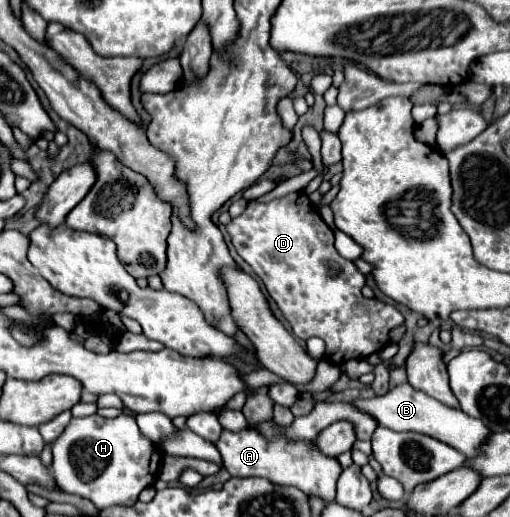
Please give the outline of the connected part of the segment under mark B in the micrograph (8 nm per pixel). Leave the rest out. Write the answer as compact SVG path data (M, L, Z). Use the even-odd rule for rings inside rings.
M399 385L381 397L357 399L357 401L353 401L353 405L361 413L371 415L377 421L377 425L381 425L381 427L387 427L393 431L415 431L415 433L429 435L437 441L443 441L443 443L459 449L467 457L473 457L473 453L477 453L481 441L485 441L489 437L489 429L481 421L465 415L461 409L449 409L447 405L433 401L429 395L413 389L411 385Z

